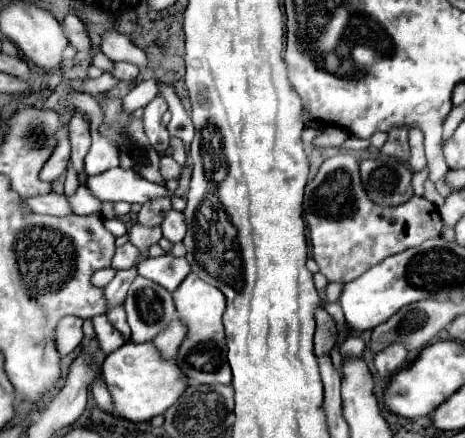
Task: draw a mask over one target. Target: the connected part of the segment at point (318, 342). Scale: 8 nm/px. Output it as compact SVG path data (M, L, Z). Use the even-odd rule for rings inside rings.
M318 307L316 311L316 335L314 335L314 353L328 355L336 347L338 331L334 319L324 311L324 307Z

